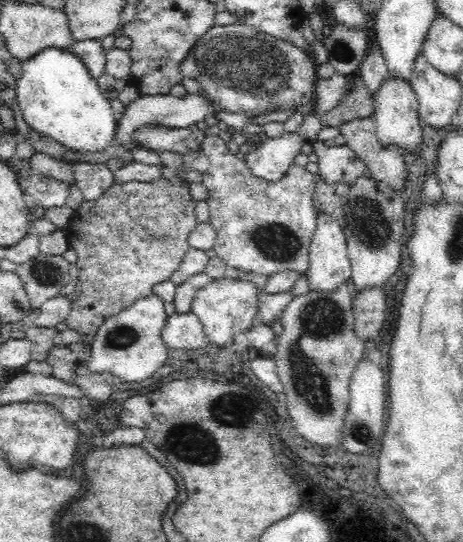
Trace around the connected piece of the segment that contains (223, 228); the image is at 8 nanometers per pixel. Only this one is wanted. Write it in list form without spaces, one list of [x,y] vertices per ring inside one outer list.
[[[205,133],[200,152],[208,158],[209,167],[203,172],[202,183],[208,190],[205,200],[209,207],[210,220],[208,224],[216,233],[213,250],[216,256],[226,263],[226,266],[237,268],[243,275],[264,274],[269,276],[280,270],[293,269],[303,274],[308,268],[309,248],[311,238],[315,234],[318,210],[314,206],[317,176],[308,172],[305,167],[298,167],[292,163],[288,170],[277,181],[267,181],[252,176],[245,161],[236,158],[228,151],[226,141],[219,134]]]

